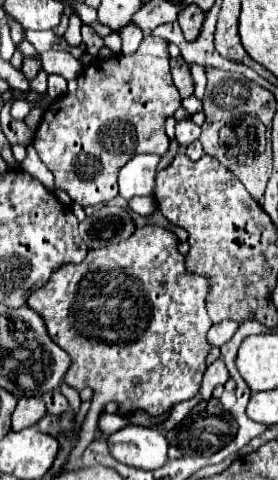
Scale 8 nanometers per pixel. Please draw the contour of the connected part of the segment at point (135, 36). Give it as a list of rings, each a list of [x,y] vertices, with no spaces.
[[[128,23],[126,27],[122,27],[120,33],[122,33],[122,55],[136,53],[136,49],[138,49],[144,33],[140,33],[138,27],[134,27],[132,23]]]

